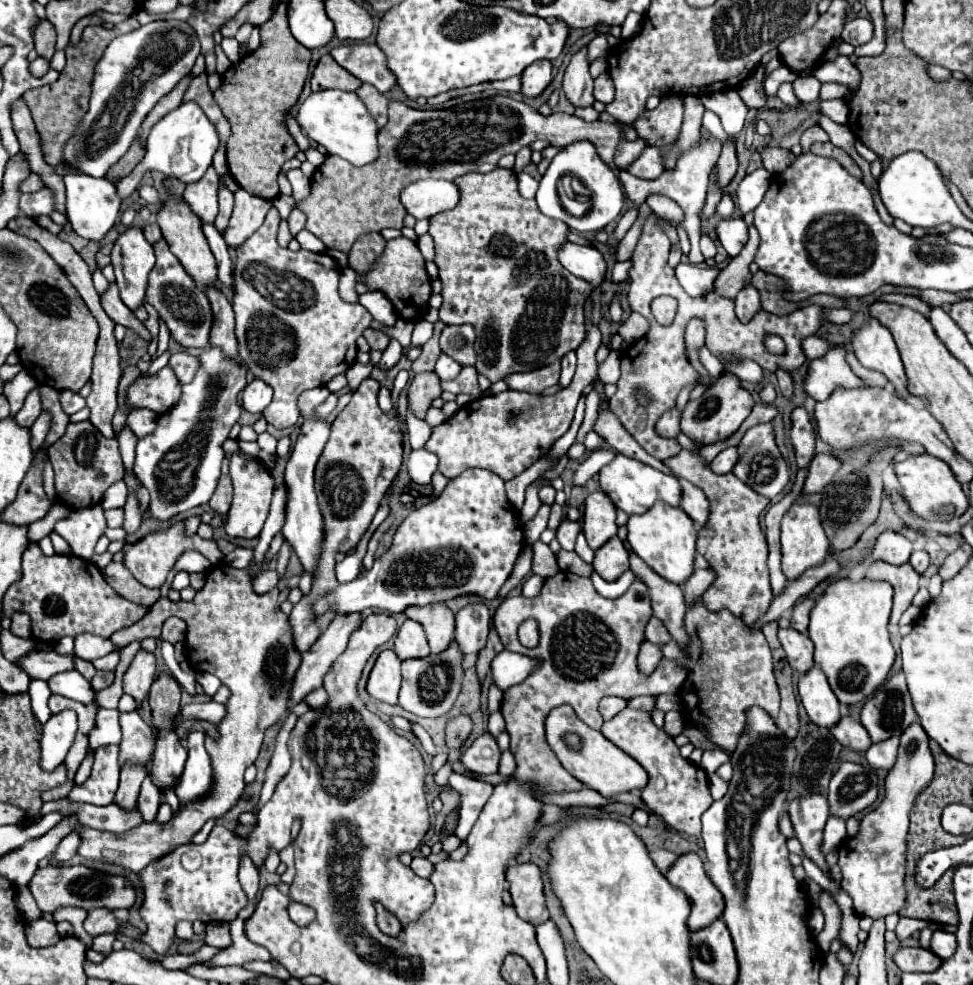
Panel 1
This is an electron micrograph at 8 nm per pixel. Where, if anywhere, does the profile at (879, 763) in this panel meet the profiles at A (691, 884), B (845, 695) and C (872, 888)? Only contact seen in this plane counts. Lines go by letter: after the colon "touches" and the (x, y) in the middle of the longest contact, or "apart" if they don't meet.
A: apart
B: apart
C: touches (896, 754)

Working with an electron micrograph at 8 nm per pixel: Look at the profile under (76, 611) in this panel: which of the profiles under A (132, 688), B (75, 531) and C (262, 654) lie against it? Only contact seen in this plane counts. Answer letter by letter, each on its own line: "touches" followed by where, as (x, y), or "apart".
A: apart
B: touches (80, 557)
C: touches (129, 625)

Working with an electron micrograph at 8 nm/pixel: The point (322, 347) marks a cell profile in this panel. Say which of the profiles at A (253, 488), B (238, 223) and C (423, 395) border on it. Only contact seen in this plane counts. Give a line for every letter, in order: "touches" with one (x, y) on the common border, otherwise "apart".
A: apart
B: touches (254, 231)
C: apart

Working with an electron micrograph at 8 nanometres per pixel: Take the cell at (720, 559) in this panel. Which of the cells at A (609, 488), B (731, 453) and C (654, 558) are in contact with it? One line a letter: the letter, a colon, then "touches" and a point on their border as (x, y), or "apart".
A: touches (675, 475)
B: touches (719, 473)
C: touches (696, 541)

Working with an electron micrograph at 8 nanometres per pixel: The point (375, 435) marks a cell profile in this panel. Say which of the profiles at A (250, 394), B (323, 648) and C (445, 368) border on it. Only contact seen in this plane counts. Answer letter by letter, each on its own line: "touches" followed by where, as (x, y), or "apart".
A: apart
B: touches (320, 634)
C: apart

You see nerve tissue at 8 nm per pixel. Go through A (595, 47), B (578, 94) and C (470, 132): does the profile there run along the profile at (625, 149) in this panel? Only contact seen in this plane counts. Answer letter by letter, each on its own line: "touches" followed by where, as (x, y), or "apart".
A: apart
B: apart
C: touches (615, 151)

